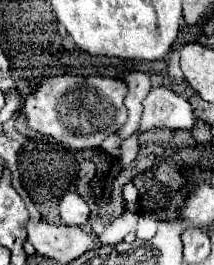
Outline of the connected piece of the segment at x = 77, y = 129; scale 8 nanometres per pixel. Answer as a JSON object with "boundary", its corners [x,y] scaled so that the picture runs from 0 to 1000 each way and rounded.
{"boundary":[[[243,287],[196,294],[168,332],[121,362],[103,430],[131,445],[131,475],[187,506],[346,558],[467,558],[467,543],[589,468],[598,415],[579,370],[598,325],[561,294],[505,287]]]}

